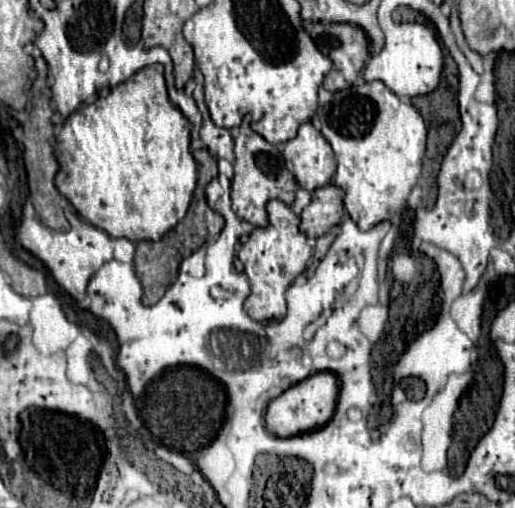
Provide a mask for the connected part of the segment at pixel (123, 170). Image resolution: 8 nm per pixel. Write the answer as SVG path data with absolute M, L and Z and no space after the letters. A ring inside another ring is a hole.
M160 63L142 67L138 73L134 73L134 77L126 79L122 85L114 87L106 97L96 99L90 105L82 105L78 107L64 123L62 131L58 133L56 139L56 159L58 159L58 173L56 173L56 187L58 191L76 207L78 215L86 221L90 221L94 227L106 231L110 237L124 237L130 239L132 243L136 241L160 241L160 237L170 231L188 211L190 205L190 195L194 193L196 187L196 161L190 153L190 129L192 123L182 115L182 111L168 99L168 91L166 91L166 83L164 83L164 67Z

